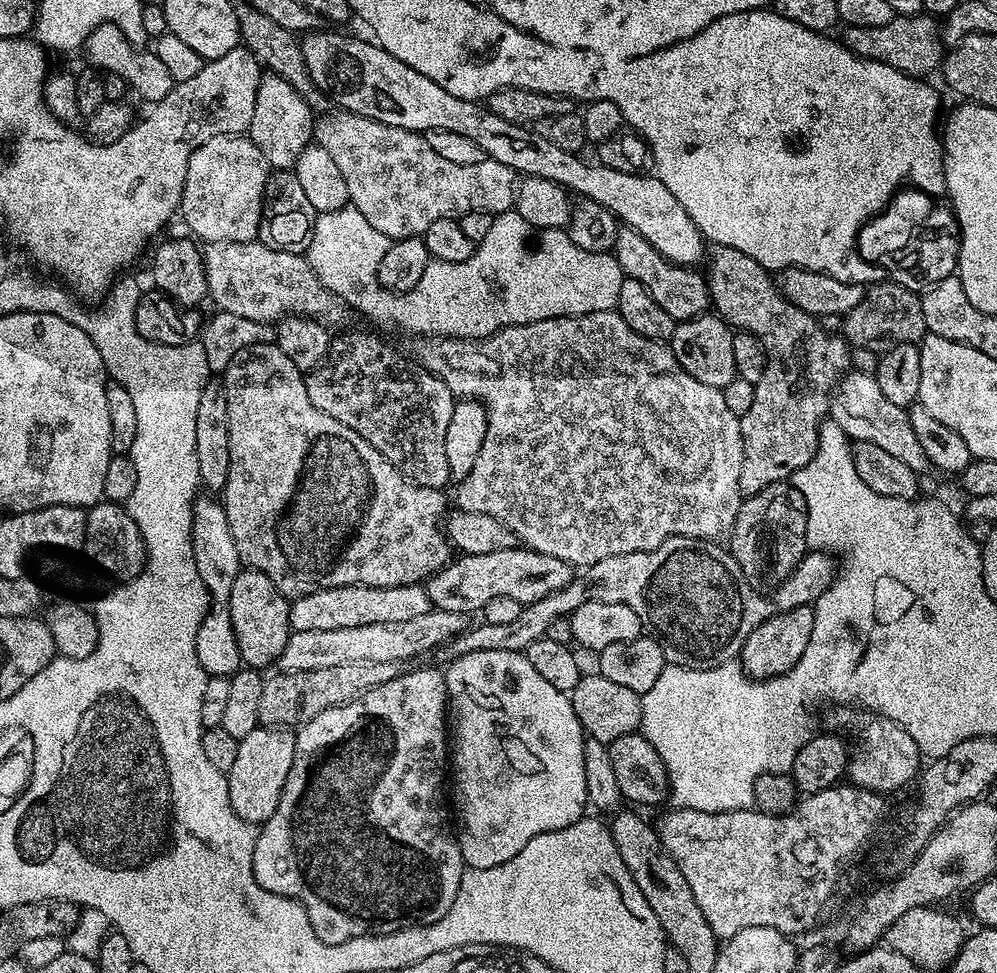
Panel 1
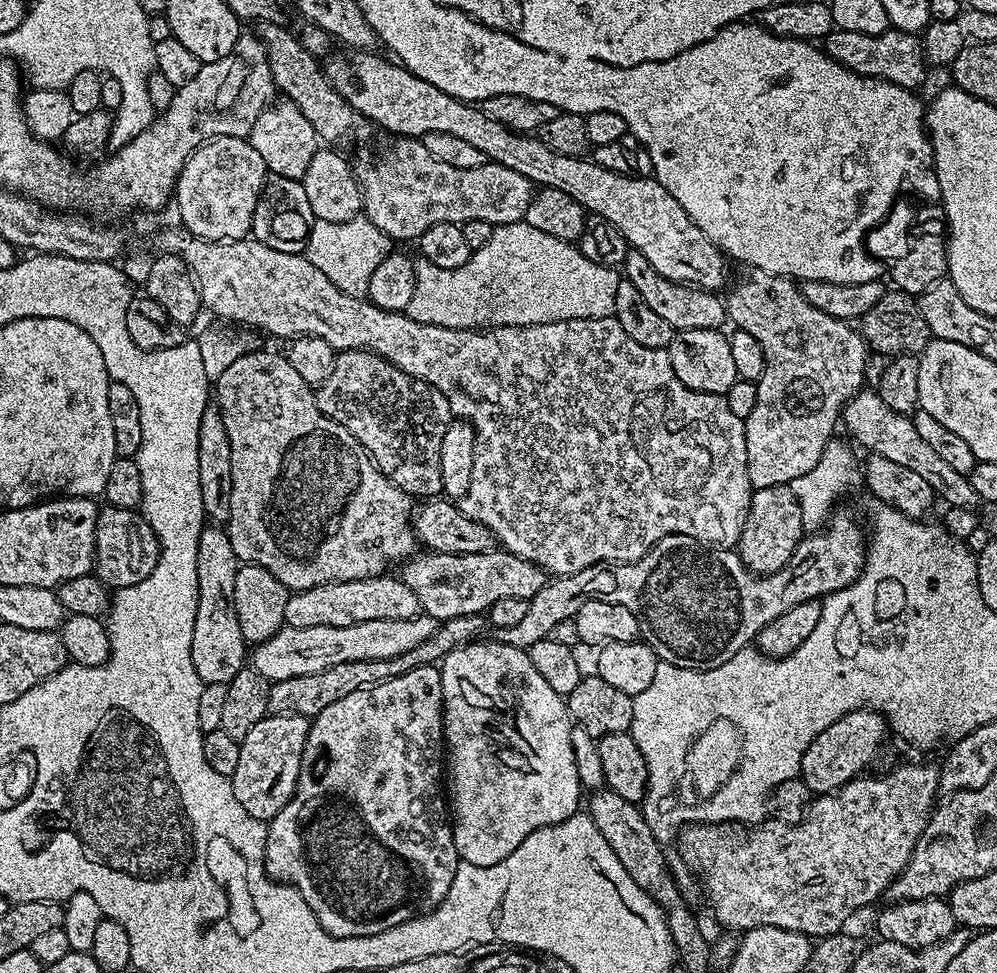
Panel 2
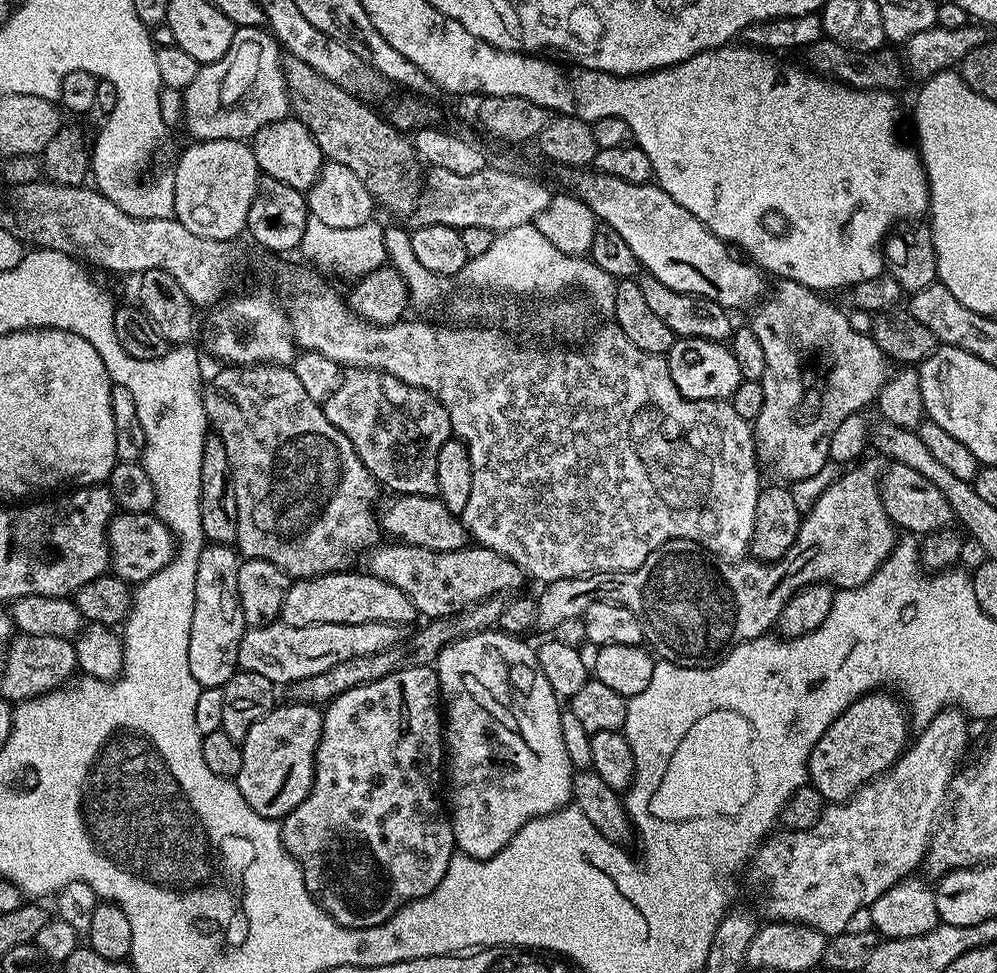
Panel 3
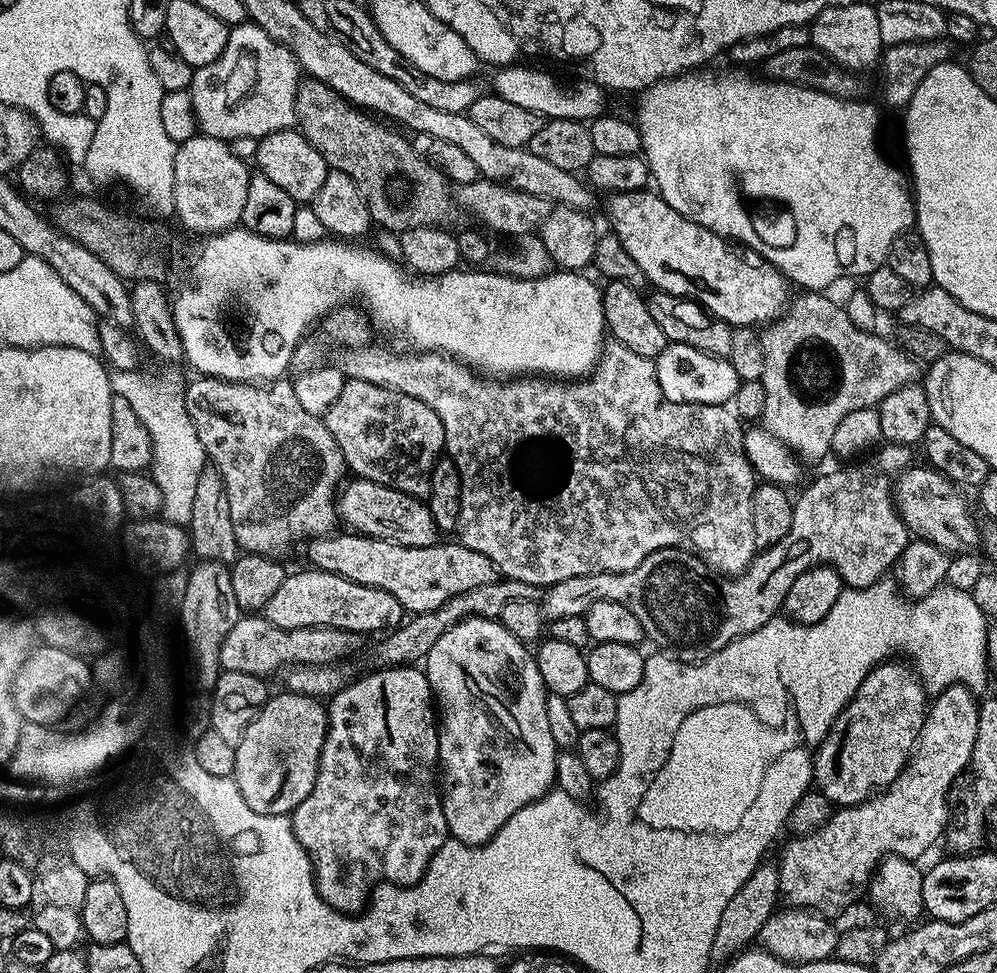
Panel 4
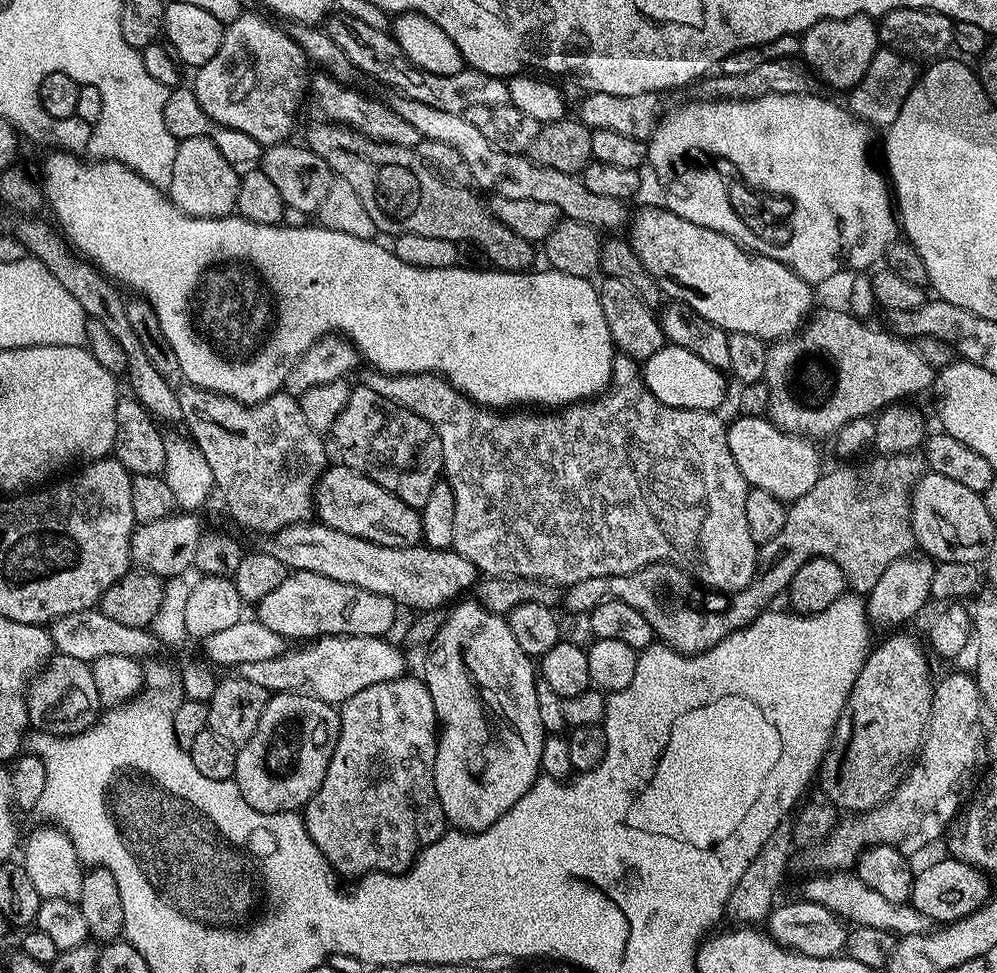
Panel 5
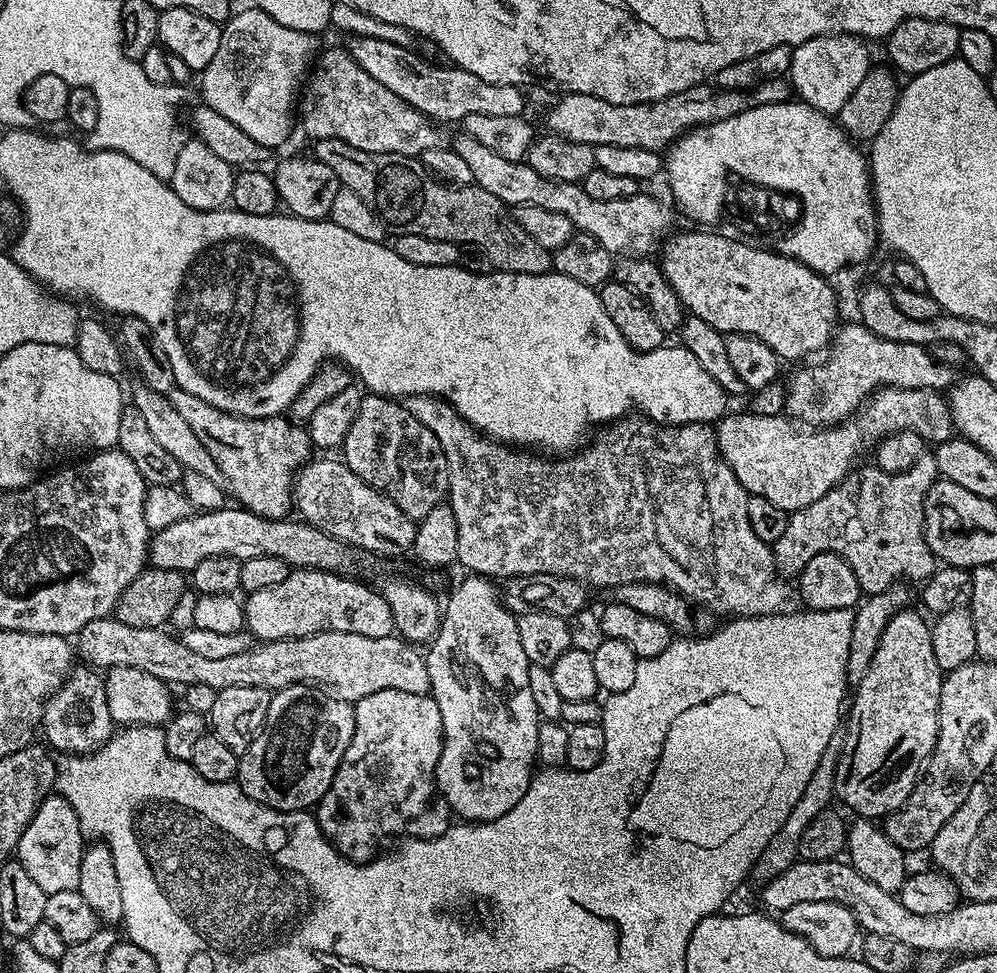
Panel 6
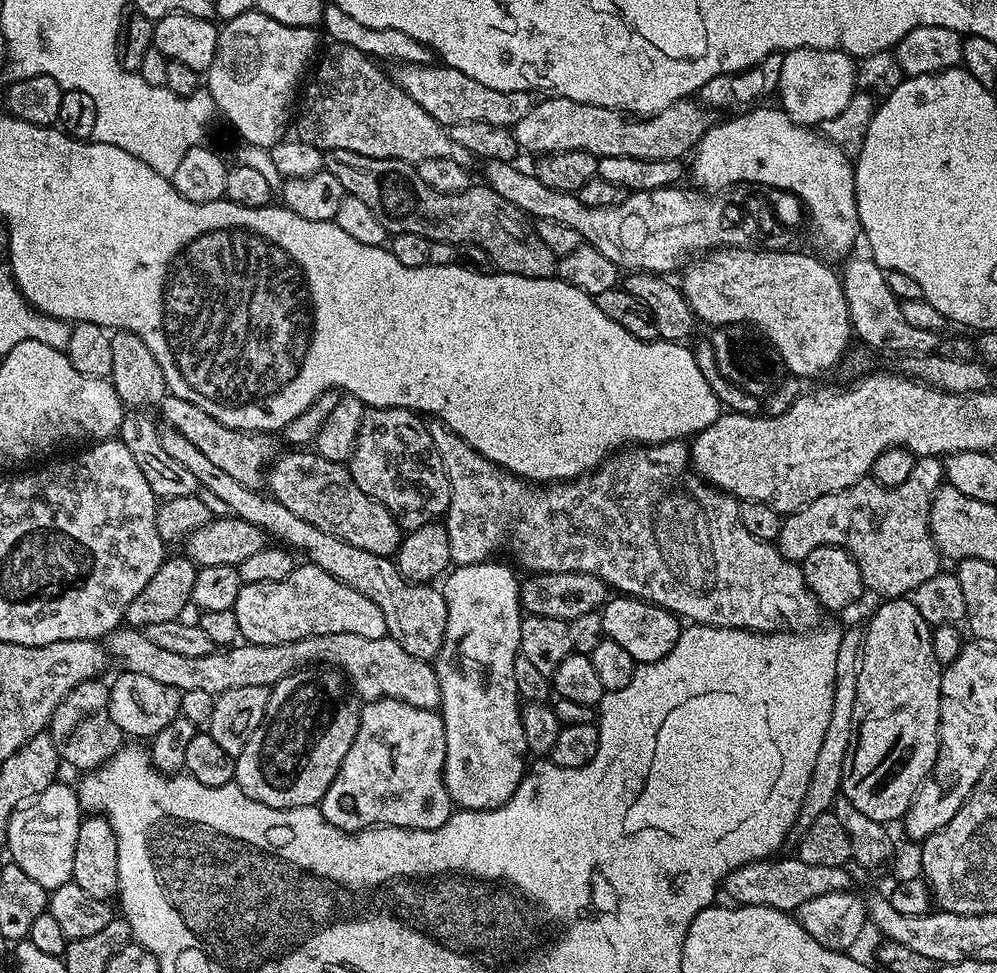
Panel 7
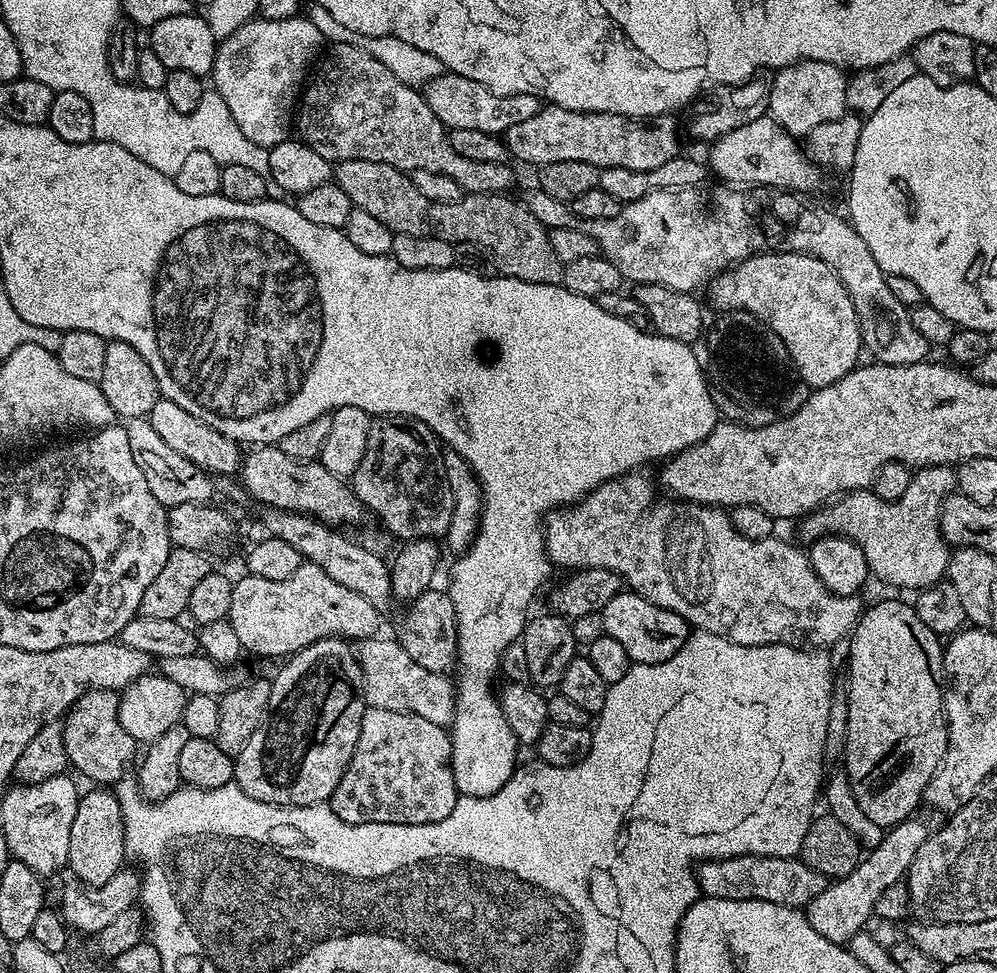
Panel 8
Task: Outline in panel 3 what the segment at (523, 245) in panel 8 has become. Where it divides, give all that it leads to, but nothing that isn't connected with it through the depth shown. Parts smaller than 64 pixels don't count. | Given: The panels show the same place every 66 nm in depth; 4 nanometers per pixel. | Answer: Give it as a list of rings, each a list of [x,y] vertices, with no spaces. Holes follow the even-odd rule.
[[[288,54],[282,63],[291,115],[311,132],[323,157],[349,167],[379,205],[400,216],[415,213],[422,200],[422,164],[411,139],[385,117],[383,120],[371,103],[352,96],[342,86],[334,86],[330,78],[322,78],[301,59]]]

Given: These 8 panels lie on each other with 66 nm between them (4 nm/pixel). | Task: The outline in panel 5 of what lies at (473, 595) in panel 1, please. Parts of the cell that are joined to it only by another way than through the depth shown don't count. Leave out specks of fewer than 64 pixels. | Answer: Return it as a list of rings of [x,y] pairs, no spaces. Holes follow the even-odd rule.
[[[305,522],[302,524],[291,524],[282,530],[278,530],[275,534],[269,535],[265,544],[262,544],[262,550],[266,554],[274,554],[274,558],[278,558],[278,562],[282,562],[282,566],[286,566],[293,572],[313,572],[314,574],[322,574],[322,578],[334,578],[334,582],[346,582],[346,586],[358,586],[362,590],[370,590],[374,594],[382,594],[386,598],[395,600],[397,605],[408,608],[420,608],[416,610],[440,610],[445,606],[451,605],[457,598],[463,597],[464,592],[473,587],[477,583],[478,573],[474,562],[470,562],[468,558],[462,558],[462,554],[458,554],[455,550],[447,550],[442,548],[430,548],[427,546],[417,546],[414,548],[399,548],[398,546],[378,546],[378,542],[370,542],[366,538],[354,538],[354,534],[342,534],[342,530],[334,530],[330,526],[319,522]]]

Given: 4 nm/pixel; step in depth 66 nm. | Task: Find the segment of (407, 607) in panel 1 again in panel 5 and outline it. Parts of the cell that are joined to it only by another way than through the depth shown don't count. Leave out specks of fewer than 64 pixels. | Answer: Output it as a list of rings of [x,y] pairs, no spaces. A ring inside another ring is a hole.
[[[289,571],[288,577],[255,605],[255,619],[288,642],[308,642],[322,636],[383,636],[396,624],[395,600],[313,572]]]

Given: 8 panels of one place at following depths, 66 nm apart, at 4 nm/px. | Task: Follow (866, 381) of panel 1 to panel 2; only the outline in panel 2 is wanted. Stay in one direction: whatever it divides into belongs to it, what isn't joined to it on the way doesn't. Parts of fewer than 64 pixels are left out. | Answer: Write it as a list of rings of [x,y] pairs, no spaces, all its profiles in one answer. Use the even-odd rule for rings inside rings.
[[[861,390],[850,402],[844,406],[842,413],[843,427],[848,427],[848,432],[867,451],[874,456],[890,458],[890,462],[898,462],[909,470],[914,470],[926,481],[926,486],[937,497],[945,500],[949,508],[962,507],[975,509],[981,503],[978,494],[974,494],[974,486],[970,486],[967,476],[958,474],[924,439],[919,436],[914,426],[912,416],[896,410],[890,410],[886,402],[882,402],[879,391]]]

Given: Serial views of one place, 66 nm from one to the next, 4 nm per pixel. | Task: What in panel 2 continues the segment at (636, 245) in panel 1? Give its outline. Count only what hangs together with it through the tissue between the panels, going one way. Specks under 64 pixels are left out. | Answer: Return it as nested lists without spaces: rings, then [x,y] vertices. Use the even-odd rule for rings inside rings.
[[[630,250],[626,254],[622,265],[623,279],[631,282],[637,290],[642,293],[642,298],[647,304],[657,312],[657,314],[670,322],[670,326],[676,332],[686,330],[710,330],[711,328],[723,329],[726,324],[726,304],[720,300],[715,291],[707,288],[695,288],[692,284],[679,284],[670,278],[664,278],[650,266],[643,254],[635,250]]]

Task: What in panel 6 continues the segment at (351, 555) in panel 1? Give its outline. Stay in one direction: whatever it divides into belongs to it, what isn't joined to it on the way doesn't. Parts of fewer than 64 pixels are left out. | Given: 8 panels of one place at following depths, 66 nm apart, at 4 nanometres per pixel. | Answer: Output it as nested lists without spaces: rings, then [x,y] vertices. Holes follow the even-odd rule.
[[[173,387],[167,397],[214,458],[227,491],[236,495],[235,503],[239,507],[258,514],[263,520],[283,520],[293,511],[292,481],[314,452],[307,431],[299,423],[284,414],[253,420],[235,416],[178,387]]]

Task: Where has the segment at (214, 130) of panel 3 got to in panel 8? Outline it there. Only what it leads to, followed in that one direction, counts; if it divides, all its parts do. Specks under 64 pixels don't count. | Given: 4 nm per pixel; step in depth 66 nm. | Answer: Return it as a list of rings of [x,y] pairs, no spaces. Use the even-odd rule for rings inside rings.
[[[297,14],[285,20],[253,18],[225,36],[219,41],[210,73],[210,80],[216,83],[214,90],[250,142],[274,148],[289,139],[288,123],[293,123],[294,109],[309,75],[308,63],[321,55],[324,35],[307,15]]]

